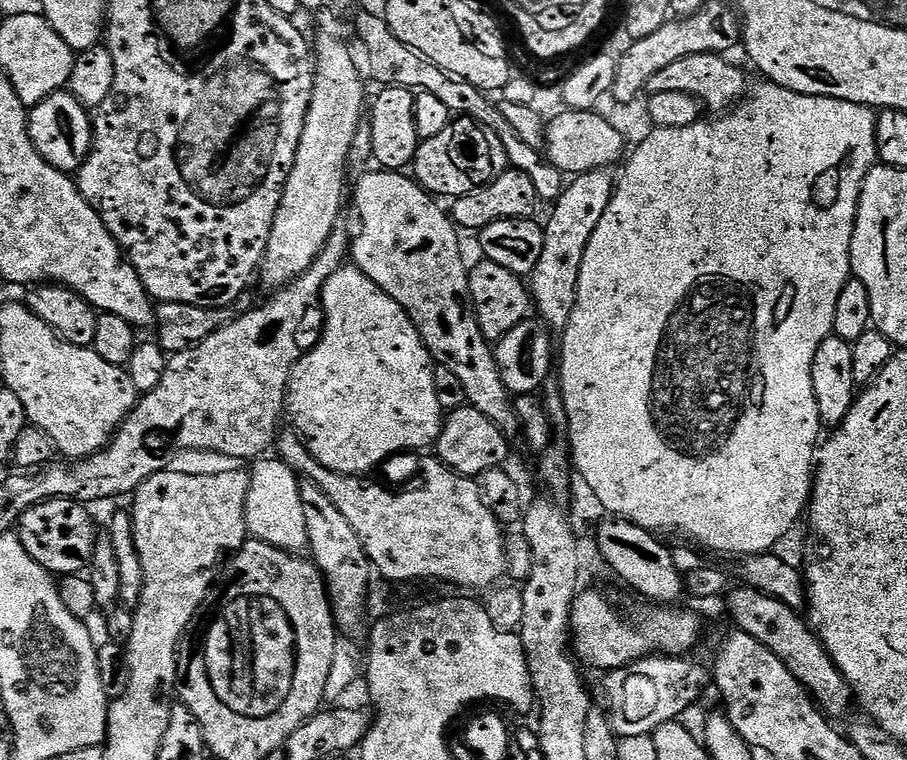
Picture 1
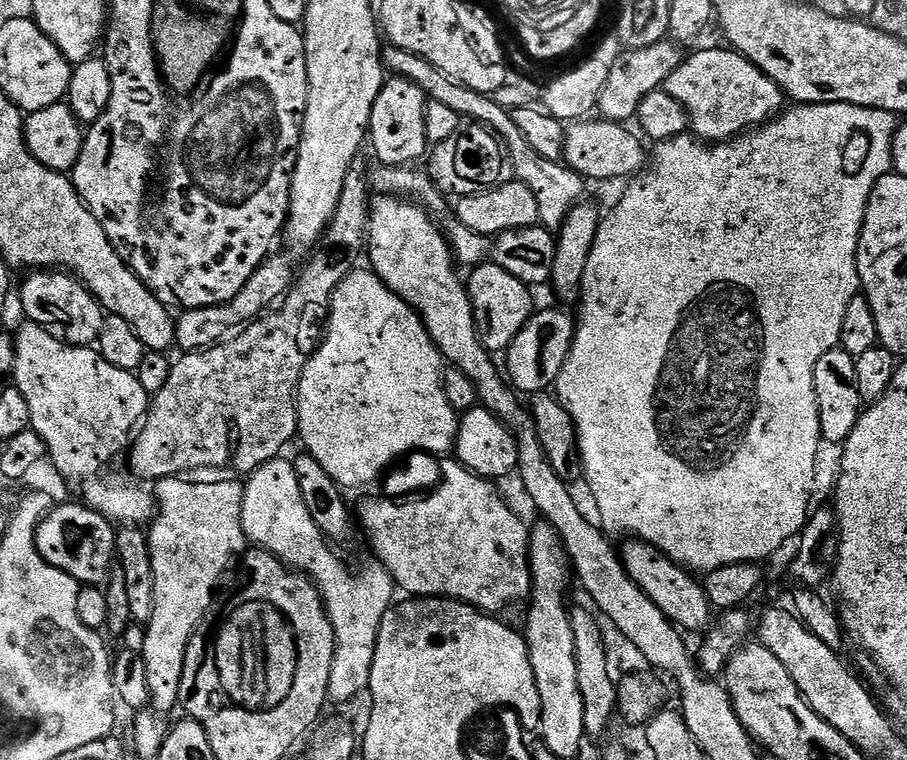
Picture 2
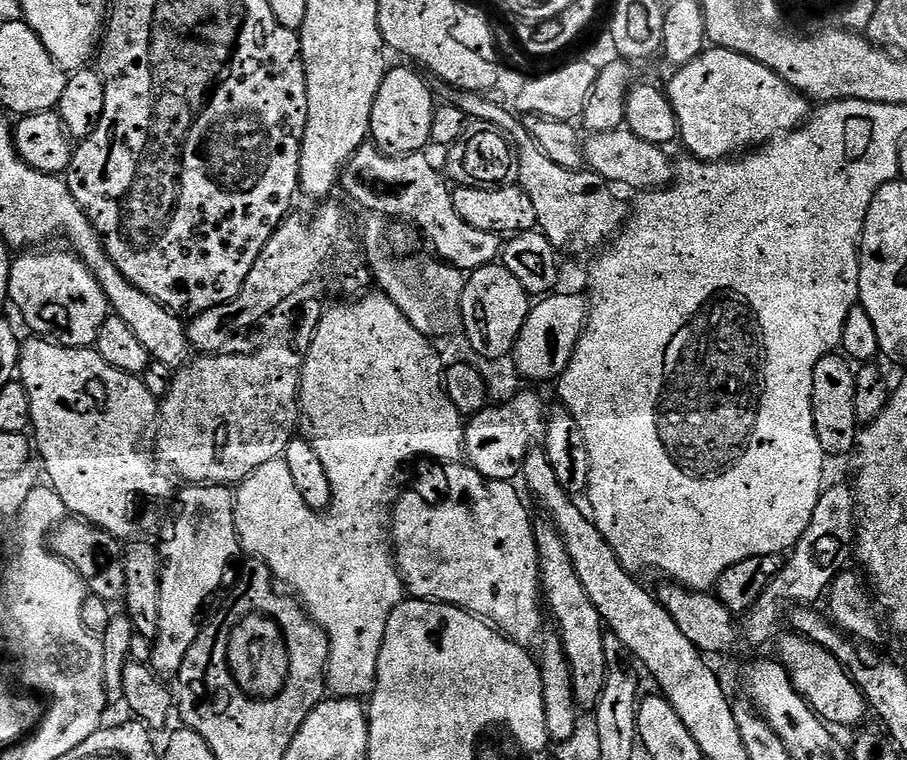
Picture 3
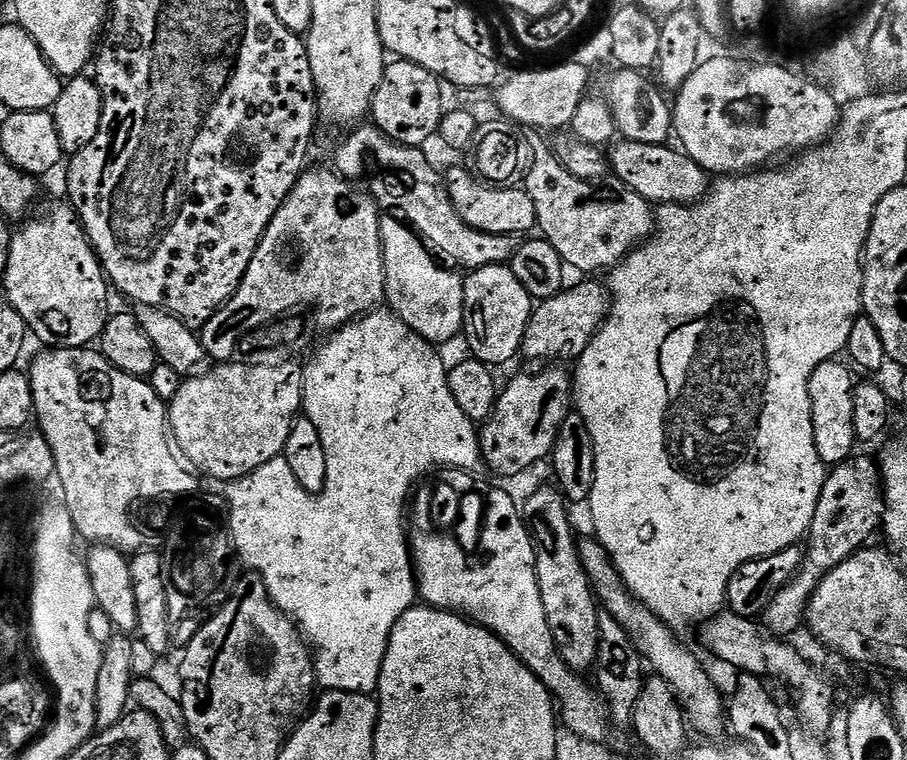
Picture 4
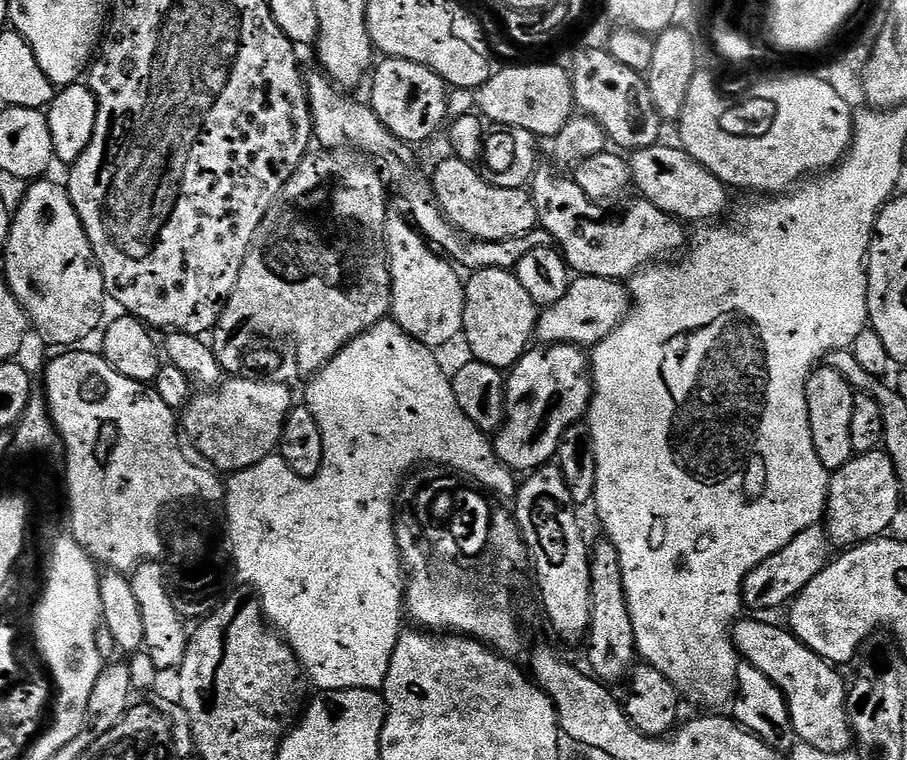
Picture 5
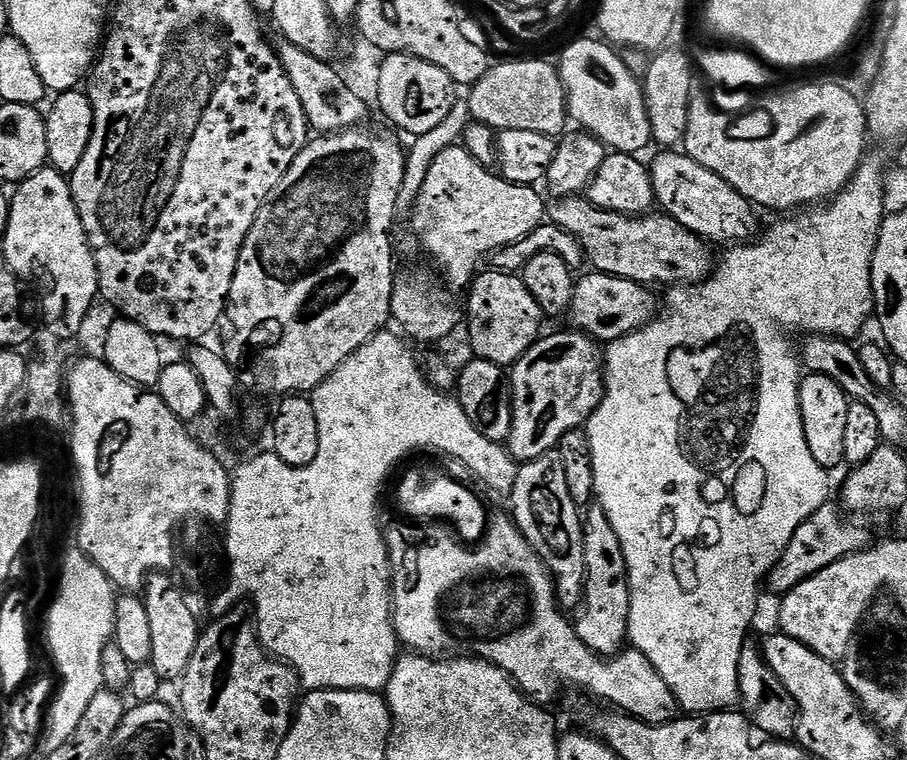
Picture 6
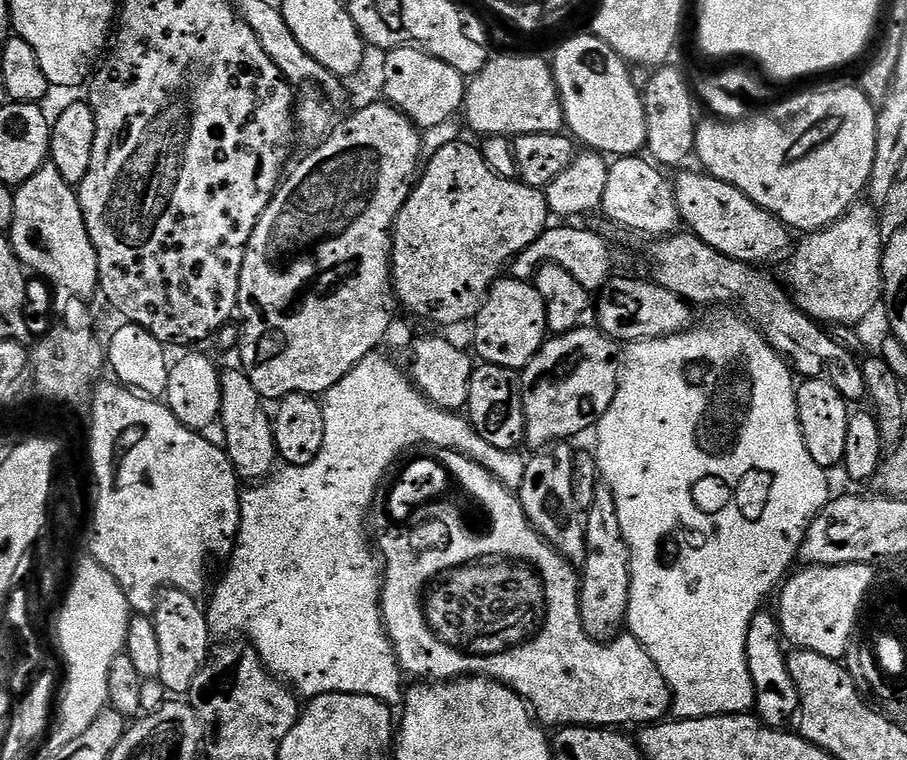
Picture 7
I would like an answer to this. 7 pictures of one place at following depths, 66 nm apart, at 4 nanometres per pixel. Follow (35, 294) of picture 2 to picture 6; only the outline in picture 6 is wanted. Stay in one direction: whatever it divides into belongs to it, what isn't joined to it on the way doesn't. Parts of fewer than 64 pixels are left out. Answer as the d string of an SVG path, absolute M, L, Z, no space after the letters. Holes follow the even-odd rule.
M45 166L30 179L21 180L10 199L10 222L2 238L2 254L16 279L40 295L40 308L49 330L68 340L79 334L92 303L100 296L96 253L82 226L71 183L65 173Z

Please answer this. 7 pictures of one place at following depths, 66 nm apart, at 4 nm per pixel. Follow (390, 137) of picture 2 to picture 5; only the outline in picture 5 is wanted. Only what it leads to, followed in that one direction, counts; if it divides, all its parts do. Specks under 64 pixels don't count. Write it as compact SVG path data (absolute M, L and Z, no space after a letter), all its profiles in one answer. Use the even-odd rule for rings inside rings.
M397 56L384 58L381 61L381 64L379 61L375 65L374 71L370 76L370 84L372 80L372 100L370 99L370 107L376 111L378 118L386 126L386 130L390 130L390 134L394 134L400 140L404 141L405 144L417 146L416 144L422 143L423 140L423 144L431 141L439 133L436 131L443 126L444 119L446 119L446 124L450 116L448 113L449 85L445 84L443 78L434 70L430 70L418 62L410 62Z

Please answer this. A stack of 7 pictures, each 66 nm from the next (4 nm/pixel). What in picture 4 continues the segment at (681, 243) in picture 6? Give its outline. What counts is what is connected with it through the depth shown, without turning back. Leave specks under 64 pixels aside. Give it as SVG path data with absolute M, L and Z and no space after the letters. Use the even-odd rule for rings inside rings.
M544 140L532 144L532 165L527 165L522 176L522 188L530 202L534 202L536 228L539 235L558 250L569 269L577 268L584 274L611 270L627 258L634 249L641 247L653 235L653 205L642 194L596 192L597 185L590 180L574 178L556 157L553 145Z

